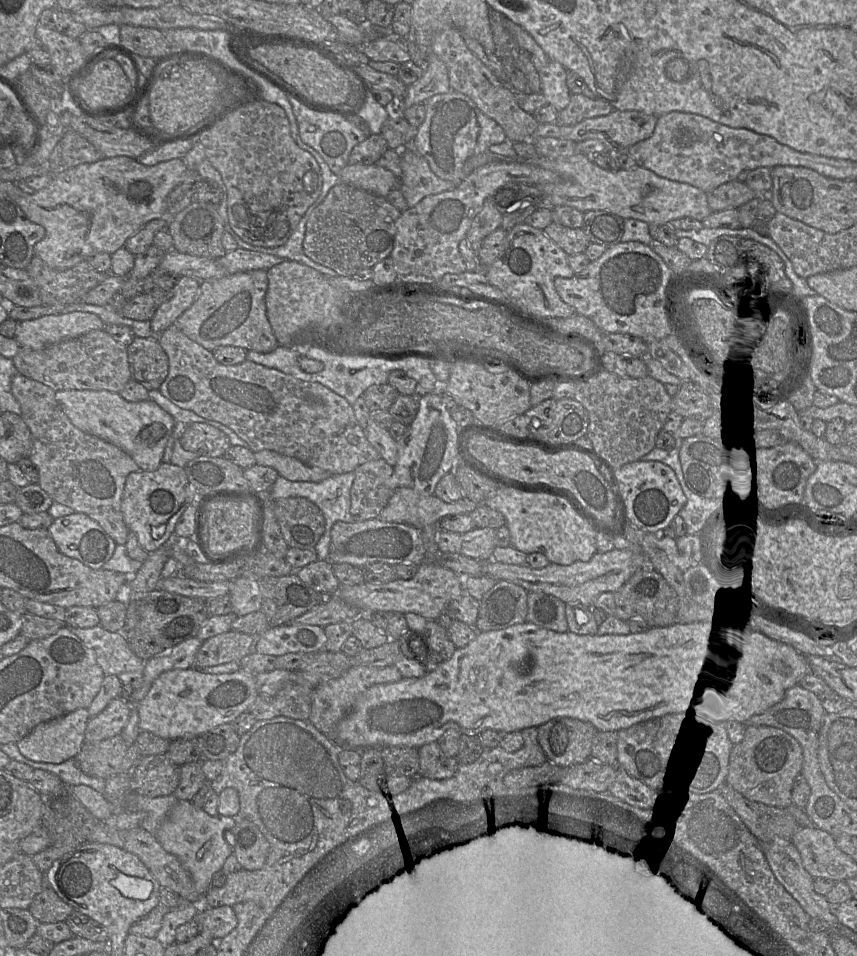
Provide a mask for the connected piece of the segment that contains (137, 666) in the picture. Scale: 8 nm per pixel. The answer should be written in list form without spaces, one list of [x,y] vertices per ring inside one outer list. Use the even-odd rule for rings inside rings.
[[[100,625],[70,629],[94,651],[96,661],[105,676],[118,676],[124,672],[143,672],[147,660],[134,654],[122,632],[109,632]]]

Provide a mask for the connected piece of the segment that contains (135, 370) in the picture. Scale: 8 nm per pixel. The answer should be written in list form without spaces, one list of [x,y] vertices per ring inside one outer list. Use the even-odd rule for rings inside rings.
[[[157,336],[135,337],[127,347],[131,379],[148,391],[159,390],[168,374],[168,357],[160,346]]]

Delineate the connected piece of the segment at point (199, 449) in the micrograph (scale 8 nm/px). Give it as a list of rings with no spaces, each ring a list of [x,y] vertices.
[[[191,423],[182,428],[180,444],[197,457],[222,457],[230,448],[228,436],[219,429],[202,423]]]

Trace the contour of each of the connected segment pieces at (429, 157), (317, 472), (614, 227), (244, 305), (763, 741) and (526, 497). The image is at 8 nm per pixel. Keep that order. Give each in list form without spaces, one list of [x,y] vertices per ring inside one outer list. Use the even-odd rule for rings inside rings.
[[[452,90],[437,94],[426,102],[426,117],[414,138],[414,150],[423,156],[431,170],[440,178],[458,186],[465,178],[464,163],[476,154],[503,143],[507,137],[504,129],[486,116],[466,95]]]
[[[271,450],[254,453],[256,464],[275,469],[279,476],[290,481],[320,482],[332,474],[317,467],[310,467],[301,461]]]
[[[590,210],[584,213],[582,229],[590,242],[610,248],[621,242],[624,221],[624,218],[608,210]]]
[[[263,269],[201,281],[196,300],[177,318],[174,325],[189,339],[209,351],[219,346],[236,346],[247,351],[271,352],[279,344],[266,314],[267,288],[267,270]]]
[[[747,725],[743,740],[731,749],[726,783],[750,801],[787,808],[802,764],[802,747],[793,736],[772,726]]]
[[[498,485],[495,496],[484,503],[505,517],[510,531],[511,546],[526,553],[542,553],[549,562],[570,565],[577,561],[588,561],[597,552],[596,531],[561,496],[543,492],[525,492],[517,488]]]

